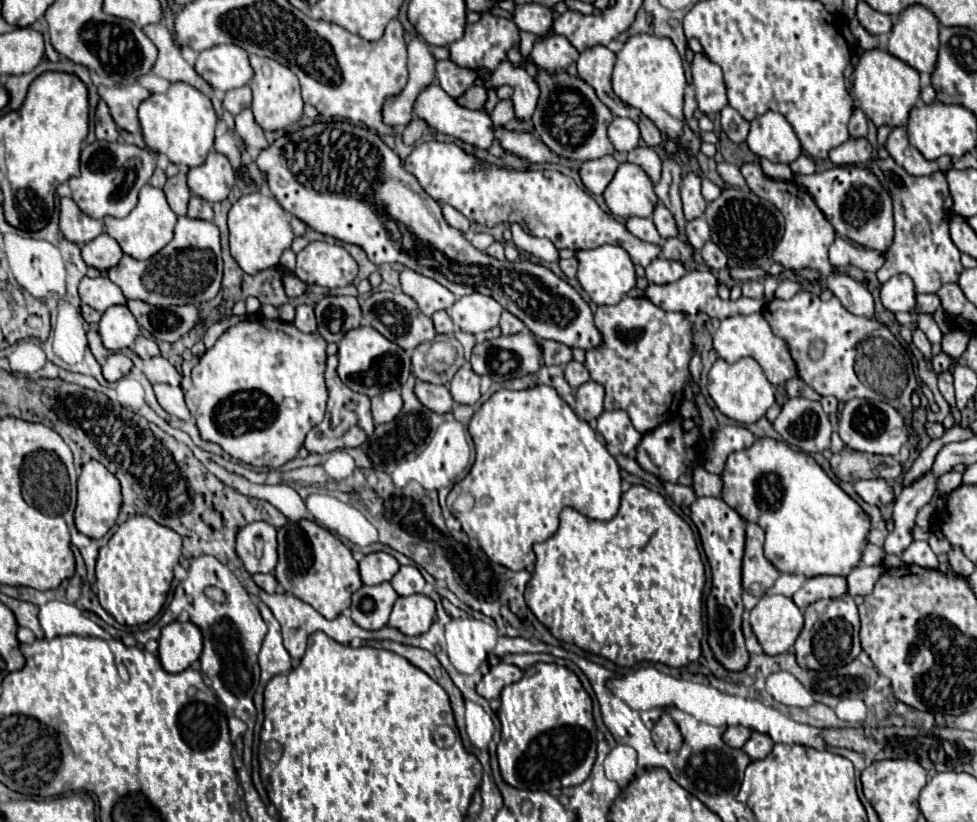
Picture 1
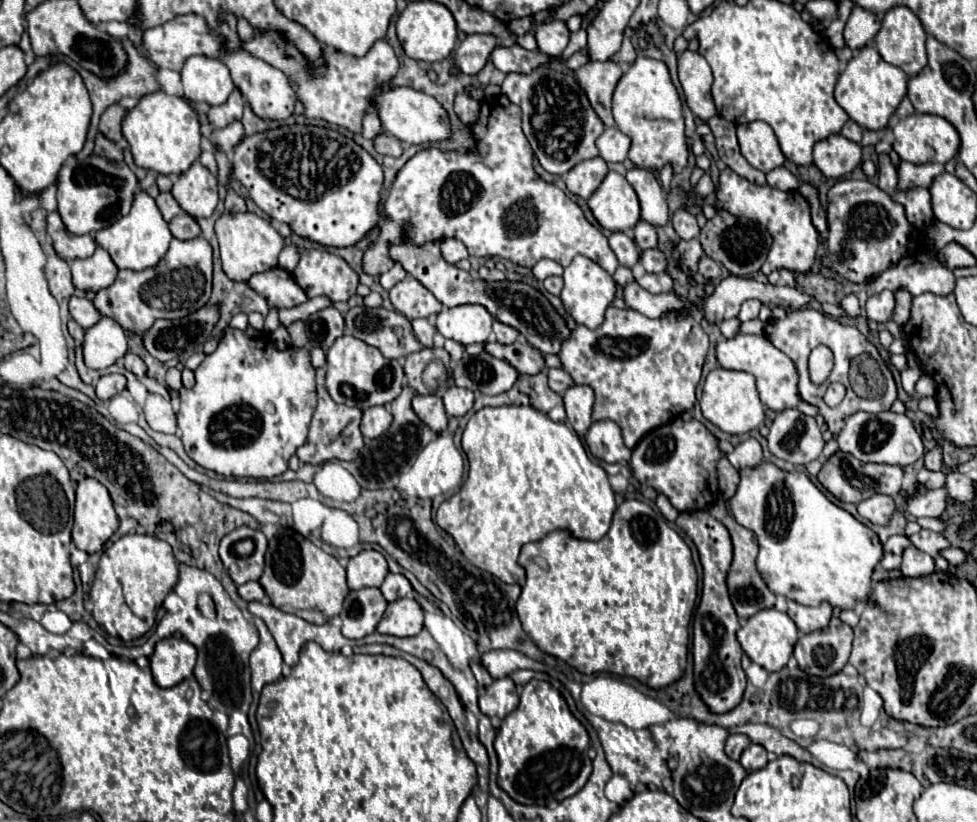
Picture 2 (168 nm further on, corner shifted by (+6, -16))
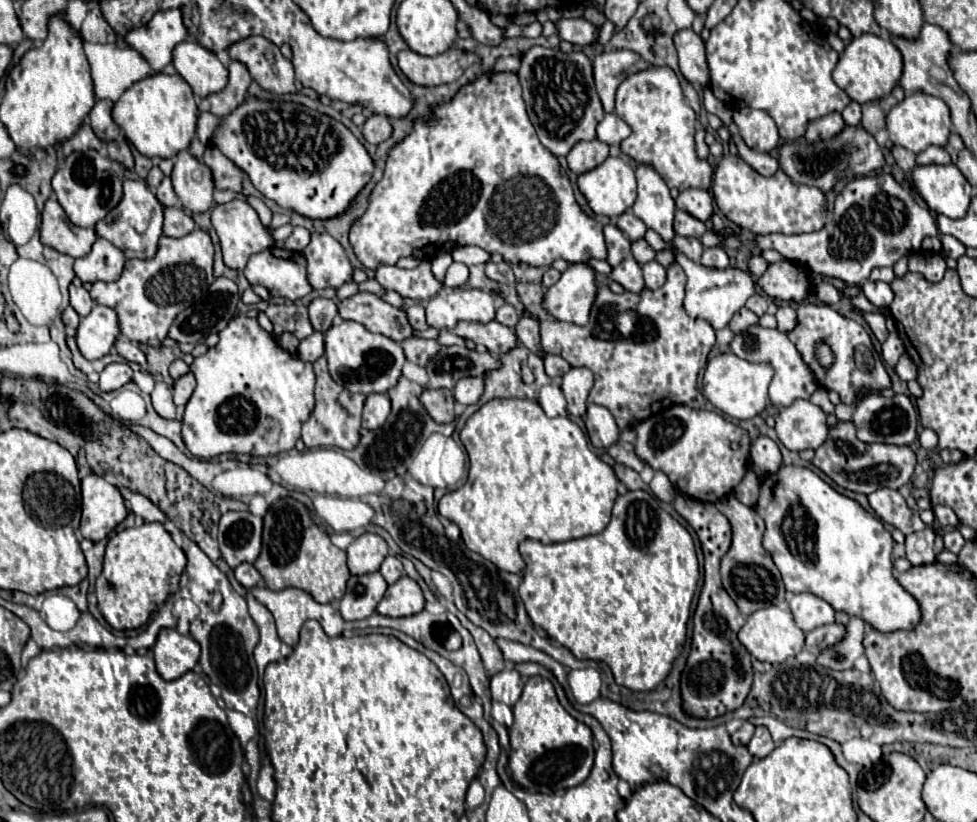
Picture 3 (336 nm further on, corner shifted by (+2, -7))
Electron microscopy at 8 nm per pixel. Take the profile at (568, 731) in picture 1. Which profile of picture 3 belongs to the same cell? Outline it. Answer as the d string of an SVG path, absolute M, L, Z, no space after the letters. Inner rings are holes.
M531 677L519 701L513 707L515 723L509 729L511 753L509 769L511 777L531 793L549 793L557 789L569 789L591 773L593 767L593 737L591 729L575 721L559 703L551 681L543 677Z

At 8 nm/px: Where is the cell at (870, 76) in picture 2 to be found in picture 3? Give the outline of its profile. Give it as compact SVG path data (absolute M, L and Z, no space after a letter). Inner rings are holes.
M863 33L845 47L845 51L839 55L839 63L833 69L833 81L857 103L867 103L867 101L877 101L891 91L899 83L903 71L903 59L899 49L883 37L877 37L873 33Z

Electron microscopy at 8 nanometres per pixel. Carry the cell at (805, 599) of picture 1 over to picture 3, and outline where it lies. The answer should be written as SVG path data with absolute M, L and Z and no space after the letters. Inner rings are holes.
M813 593L793 595L793 599L789 601L789 609L791 609L793 617L795 617L795 623L805 633L835 621L833 607L827 601L823 601L817 595L813 595Z

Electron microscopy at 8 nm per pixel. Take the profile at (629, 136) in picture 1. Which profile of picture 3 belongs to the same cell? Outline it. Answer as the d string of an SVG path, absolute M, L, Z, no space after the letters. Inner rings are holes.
M605 113L603 121L597 125L597 139L607 145L619 145L627 135L631 135L631 129L615 113Z

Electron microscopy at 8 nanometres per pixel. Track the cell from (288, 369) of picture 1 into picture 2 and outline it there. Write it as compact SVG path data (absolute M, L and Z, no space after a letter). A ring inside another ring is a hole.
M227 328L225 336L221 338L217 350L209 356L205 356L205 360L199 364L199 368L195 370L195 386L193 388L183 388L179 390L181 394L181 408L177 412L177 426L181 428L181 440L185 446L185 452L189 454L189 458L193 458L199 466L213 470L221 476L235 476L235 478L257 478L257 480L271 480L275 476L281 476L287 468L289 468L289 458L297 452L299 446L303 446L307 442L307 432L311 426L311 418L313 412L317 408L317 392L315 392L315 368L311 366L311 350L309 348L285 348L279 350L275 348L275 344L267 338L247 338L245 332L241 330L233 330Z

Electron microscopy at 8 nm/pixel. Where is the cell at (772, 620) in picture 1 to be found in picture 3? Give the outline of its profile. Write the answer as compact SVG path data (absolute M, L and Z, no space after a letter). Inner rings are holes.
M773 605L773 607L765 607L765 609L759 609L753 615L749 615L747 623L739 631L739 641L759 661L785 663L789 657L795 657L803 649L805 633L795 625L789 609L781 609L781 607Z

